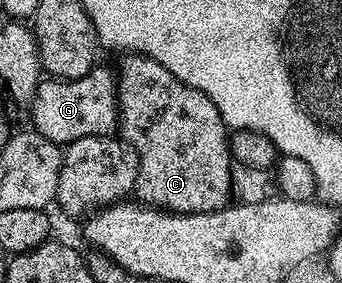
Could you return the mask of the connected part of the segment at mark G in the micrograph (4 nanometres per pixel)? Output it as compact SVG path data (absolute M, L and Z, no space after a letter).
M96 64L90 73L79 78L43 77L29 103L33 129L40 136L59 144L69 144L96 136L105 138L119 129L118 121L118 79L115 71L103 64Z

